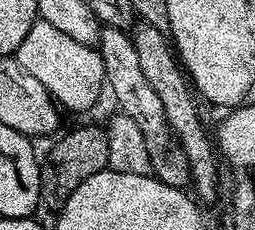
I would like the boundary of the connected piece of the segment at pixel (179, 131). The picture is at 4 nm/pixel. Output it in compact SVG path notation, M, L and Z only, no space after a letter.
M143 22L135 25L131 38L134 50L138 50L138 63L142 65L142 74L146 74L146 82L150 82L154 94L158 94L159 100L162 101L162 110L166 112L166 122L170 126L172 135L178 138L178 146L186 154L186 162L190 162L192 175L190 188L195 199L200 202L214 199L216 196L215 160L218 158L214 153L209 133L208 136L204 133L204 124L200 121L200 114L192 102L193 93L189 81L178 65L178 58L172 51L169 39L163 33L154 30L154 26Z

